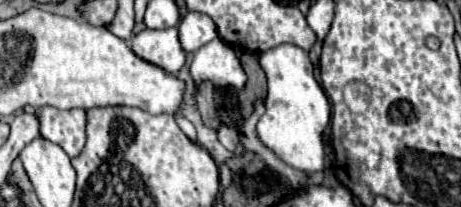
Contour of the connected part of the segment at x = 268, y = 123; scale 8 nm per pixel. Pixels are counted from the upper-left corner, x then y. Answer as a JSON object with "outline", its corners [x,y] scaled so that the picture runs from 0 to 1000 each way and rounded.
{"outline":[[[612,213],[581,242],[597,242],[597,295],[588,275],[581,304],[577,546],[560,585],[555,614],[560,662],[620,797],[664,826],[668,845],[681,826],[698,826],[703,816],[698,643],[716,585],[716,488],[698,440],[698,420],[690,411],[690,391],[681,382],[681,324],[668,256],[633,213]]]}

